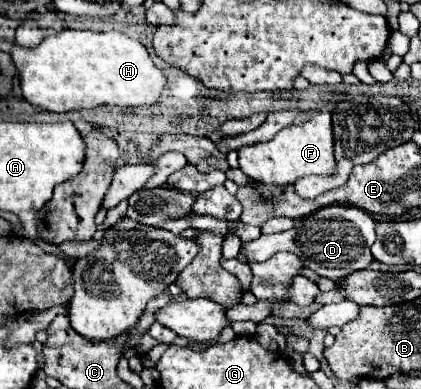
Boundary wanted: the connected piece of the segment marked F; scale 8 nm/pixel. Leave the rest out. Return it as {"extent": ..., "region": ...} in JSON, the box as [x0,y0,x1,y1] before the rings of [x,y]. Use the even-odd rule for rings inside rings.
{"extent":[237,111,335,185],"region":[[[317,111],[313,119],[301,125],[289,125],[281,129],[271,141],[247,145],[237,153],[239,153],[239,167],[247,177],[271,185],[295,183],[297,179],[307,175],[329,175],[335,169],[331,115],[329,111]]]}

